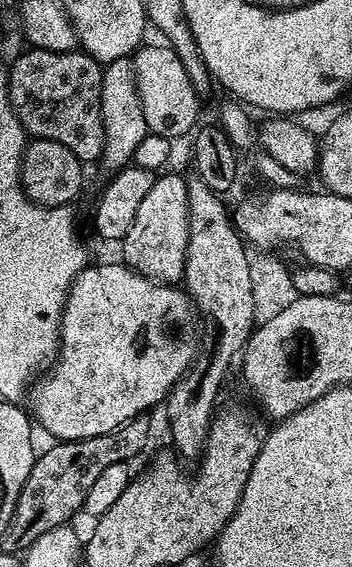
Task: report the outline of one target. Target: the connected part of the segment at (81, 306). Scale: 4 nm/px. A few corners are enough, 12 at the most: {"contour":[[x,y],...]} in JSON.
{"contour":[[91,263],[28,404],[108,434],[191,371],[189,292]]}

